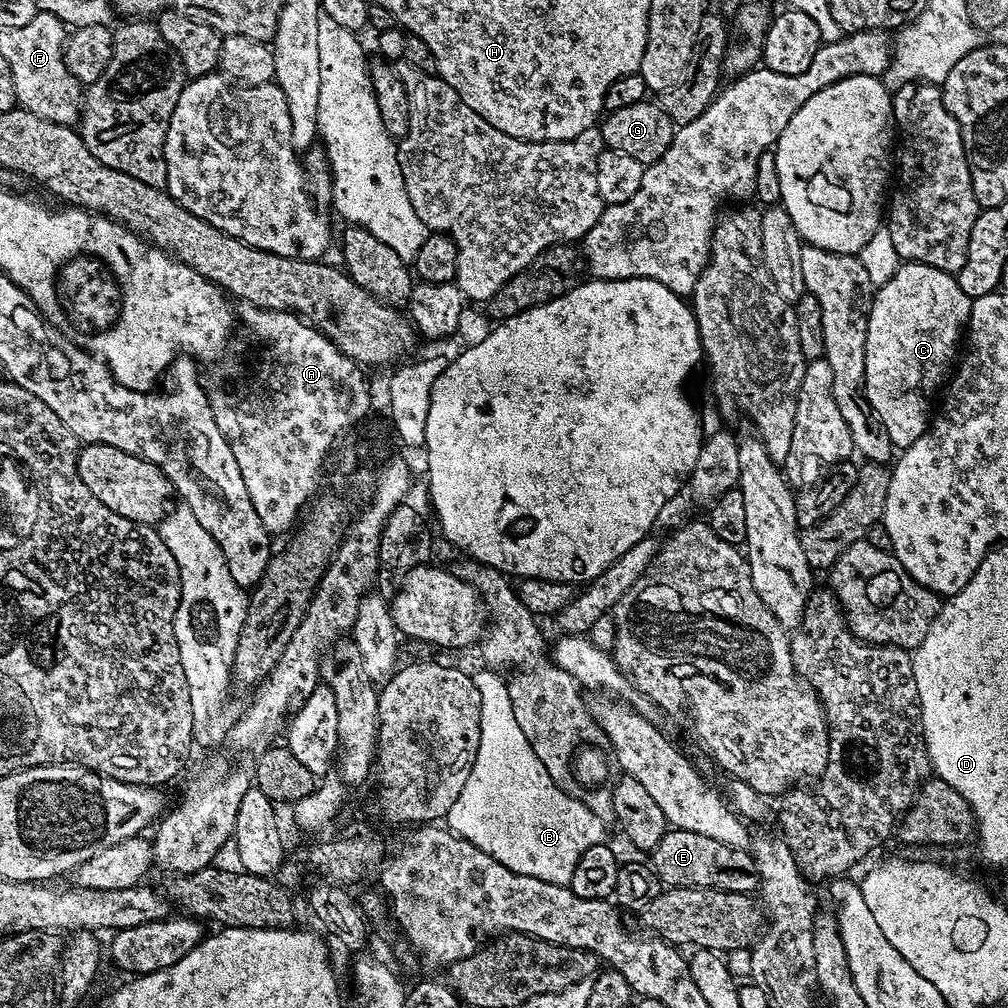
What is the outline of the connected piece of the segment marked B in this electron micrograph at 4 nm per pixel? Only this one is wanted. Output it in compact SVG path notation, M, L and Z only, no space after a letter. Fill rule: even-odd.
M487 666L481 669L471 673L480 695L478 748L458 802L448 811L447 827L518 874L568 885L578 858L590 846L605 843L605 817L594 814L552 781L514 718L505 677Z

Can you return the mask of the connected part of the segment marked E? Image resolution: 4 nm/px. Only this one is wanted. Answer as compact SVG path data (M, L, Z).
M669 827L662 840L652 848L650 867L661 885L669 888L708 887L752 894L760 886L751 851L734 849L722 842L714 842L714 838L706 838L706 834L694 834L681 828Z

